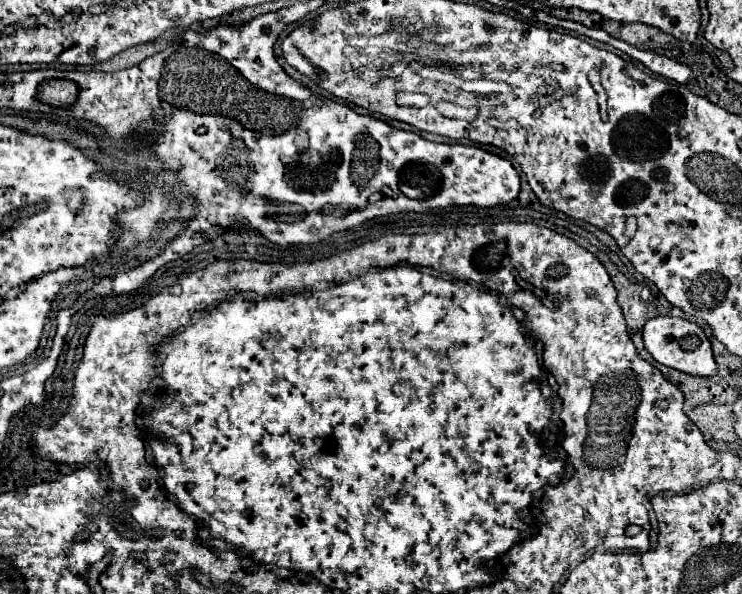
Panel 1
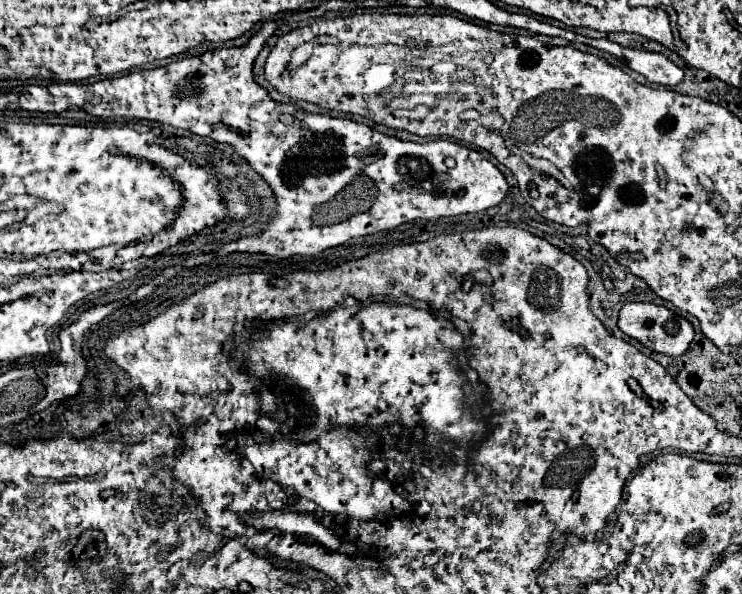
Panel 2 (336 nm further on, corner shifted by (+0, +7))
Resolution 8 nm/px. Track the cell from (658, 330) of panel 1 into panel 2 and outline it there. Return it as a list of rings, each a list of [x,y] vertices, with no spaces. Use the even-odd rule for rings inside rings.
[[[628,302],[628,304],[624,304],[622,310],[620,310],[618,328],[626,336],[630,336],[630,338],[638,340],[640,344],[648,346],[650,350],[662,352],[662,354],[668,354],[668,356],[682,356],[688,350],[688,346],[694,338],[694,328],[686,318],[674,314],[672,310],[668,310],[664,306],[656,306],[656,304],[648,304],[648,302]]]

